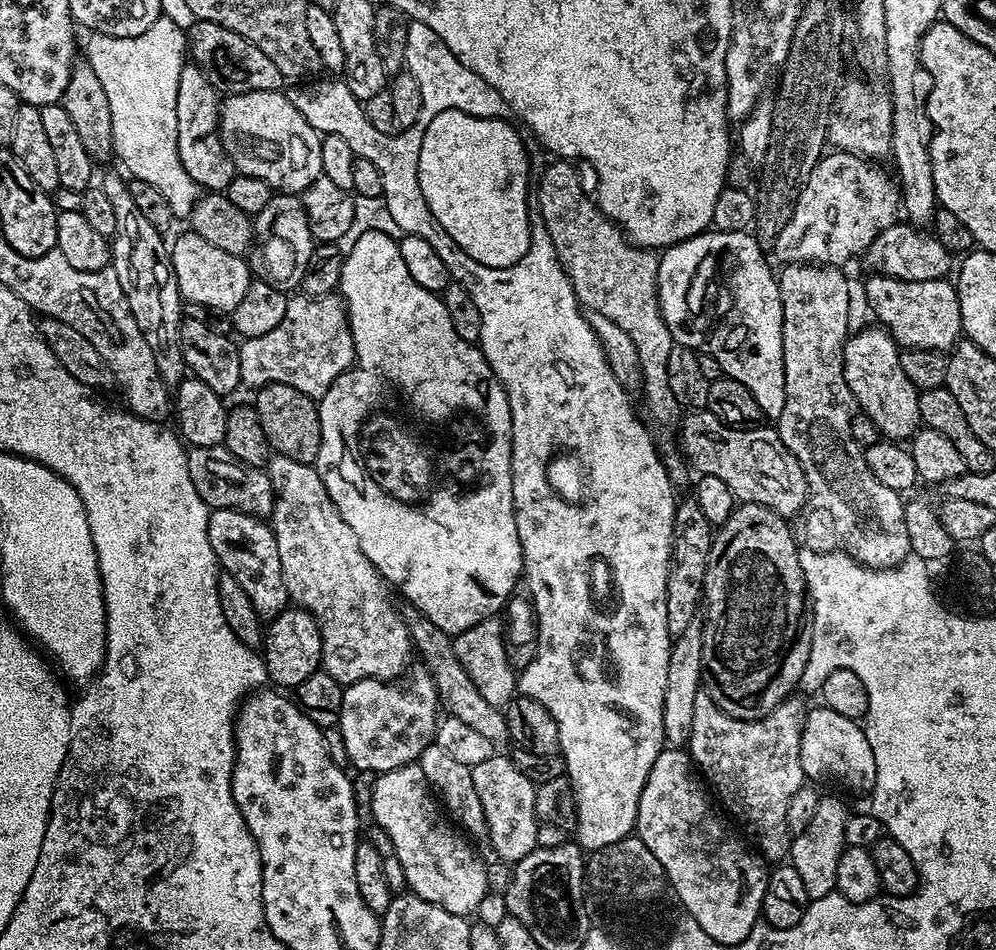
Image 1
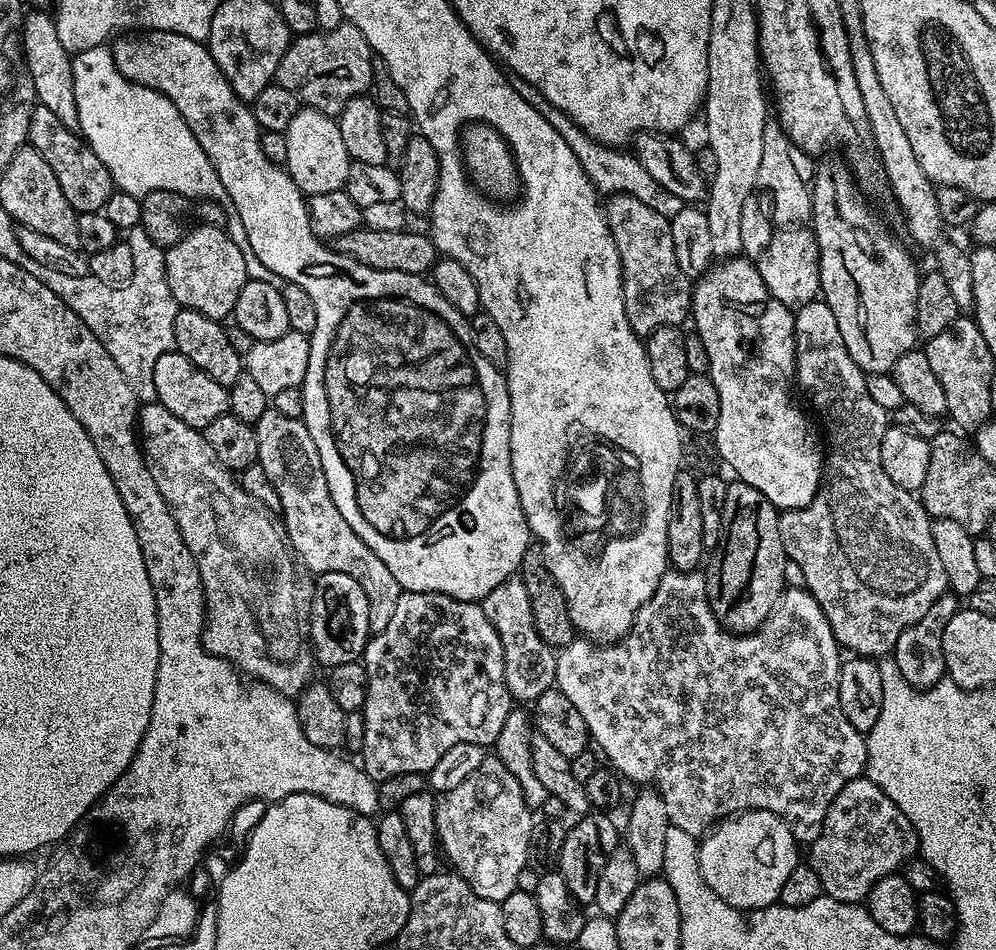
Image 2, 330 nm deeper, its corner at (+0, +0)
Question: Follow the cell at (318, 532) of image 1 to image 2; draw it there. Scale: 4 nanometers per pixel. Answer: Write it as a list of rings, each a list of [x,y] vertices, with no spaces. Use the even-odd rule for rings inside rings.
[[[269,406],[254,427],[258,438],[258,463],[262,470],[266,470],[270,486],[278,490],[278,512],[299,563],[313,574],[350,574],[350,578],[362,586],[368,599],[371,631],[378,633],[386,630],[398,607],[401,586],[394,574],[390,574],[386,562],[382,562],[382,558],[378,558],[378,554],[374,554],[374,550],[370,550],[370,546],[366,546],[366,542],[362,542],[362,538],[350,530],[350,522],[346,522],[338,506],[334,506],[330,486],[326,486],[326,474],[322,470],[318,446],[314,446],[314,438],[310,438],[310,430],[304,425],[303,419],[287,417]]]

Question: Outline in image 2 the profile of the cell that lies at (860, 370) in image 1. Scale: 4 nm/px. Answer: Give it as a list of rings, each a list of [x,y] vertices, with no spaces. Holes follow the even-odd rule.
[[[821,159],[816,168],[816,177],[811,177],[810,191],[812,194],[812,218],[810,221],[811,231],[816,237],[816,245],[820,251],[820,291],[825,304],[834,310],[834,318],[838,318],[838,331],[842,333],[842,342],[846,342],[846,350],[850,358],[863,370],[865,374],[874,372],[891,373],[894,362],[902,358],[912,348],[917,347],[918,337],[916,334],[916,303],[918,302],[918,286],[920,285],[921,273],[916,272],[916,264],[912,256],[892,237],[892,232],[880,221],[880,216],[864,201],[861,185],[854,179],[854,173],[847,163],[839,164],[836,160]]]

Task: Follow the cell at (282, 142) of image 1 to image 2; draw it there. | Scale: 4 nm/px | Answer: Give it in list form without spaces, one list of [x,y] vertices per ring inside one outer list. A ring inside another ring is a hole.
[[[304,106],[284,132],[286,138],[286,171],[305,197],[339,192],[347,185],[352,159],[342,143],[342,130],[333,117]]]

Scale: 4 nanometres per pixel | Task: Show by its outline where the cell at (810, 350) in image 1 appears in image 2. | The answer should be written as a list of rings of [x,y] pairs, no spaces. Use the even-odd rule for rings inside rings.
[[[817,298],[811,300],[809,304],[803,304],[801,308],[795,309],[794,315],[796,317],[796,375],[794,377],[795,383],[802,391],[808,395],[808,400],[812,403],[812,408],[818,415],[824,419],[824,428],[828,431],[828,448],[826,444],[826,455],[822,460],[822,475],[820,477],[820,489],[814,494],[814,498],[804,508],[789,508],[780,512],[780,533],[782,534],[782,546],[784,547],[785,557],[791,563],[797,564],[802,570],[802,578],[804,579],[803,587],[807,588],[812,593],[812,597],[818,602],[818,606],[822,606],[822,610],[826,614],[826,618],[830,622],[832,627],[832,633],[836,639],[837,644],[841,649],[850,651],[849,653],[855,654],[860,658],[884,658],[893,651],[895,644],[898,642],[898,636],[902,634],[904,628],[918,622],[922,618],[922,614],[929,610],[930,606],[934,605],[934,602],[938,598],[949,591],[948,583],[946,582],[946,570],[942,570],[942,561],[938,558],[938,550],[934,550],[934,534],[932,533],[932,520],[929,517],[928,512],[920,503],[919,499],[913,493],[902,490],[898,486],[894,486],[894,482],[890,482],[890,474],[886,474],[886,470],[882,470],[882,434],[886,434],[886,430],[890,427],[890,420],[888,420],[889,413],[882,406],[878,406],[878,402],[874,402],[874,398],[870,398],[870,390],[866,390],[866,374],[861,368],[854,362],[854,358],[850,358],[850,354],[846,350],[846,342],[842,342],[842,333],[838,331],[838,318],[834,318],[834,310],[830,310],[830,306],[825,304],[823,299]]]

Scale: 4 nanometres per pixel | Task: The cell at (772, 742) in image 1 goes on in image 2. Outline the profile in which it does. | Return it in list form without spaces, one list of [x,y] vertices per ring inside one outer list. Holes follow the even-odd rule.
[[[700,570],[665,572],[664,577],[658,582],[658,590],[654,590],[650,602],[640,607],[632,623],[632,629],[623,638],[615,642],[593,642],[587,638],[577,638],[556,652],[554,686],[559,692],[566,694],[566,698],[570,698],[572,705],[578,709],[578,714],[586,718],[591,743],[595,747],[597,744],[604,751],[605,758],[609,760],[605,761],[625,781],[633,780],[636,786],[654,785],[656,791],[660,793],[662,802],[666,804],[668,823],[678,826],[678,830],[686,830],[686,834],[700,838],[721,820],[735,816],[738,812],[766,810],[787,822],[792,837],[797,842],[811,846],[818,838],[818,834],[822,834],[826,810],[830,810],[830,802],[838,798],[838,790],[842,790],[846,782],[861,779],[868,766],[868,741],[865,733],[854,730],[854,726],[846,722],[846,714],[842,714],[842,702],[838,698],[842,649],[834,638],[832,627],[822,606],[818,606],[818,602],[807,588],[785,587],[779,604],[768,615],[759,630],[737,634],[727,631],[718,622],[708,601],[704,578],[705,573]]]

